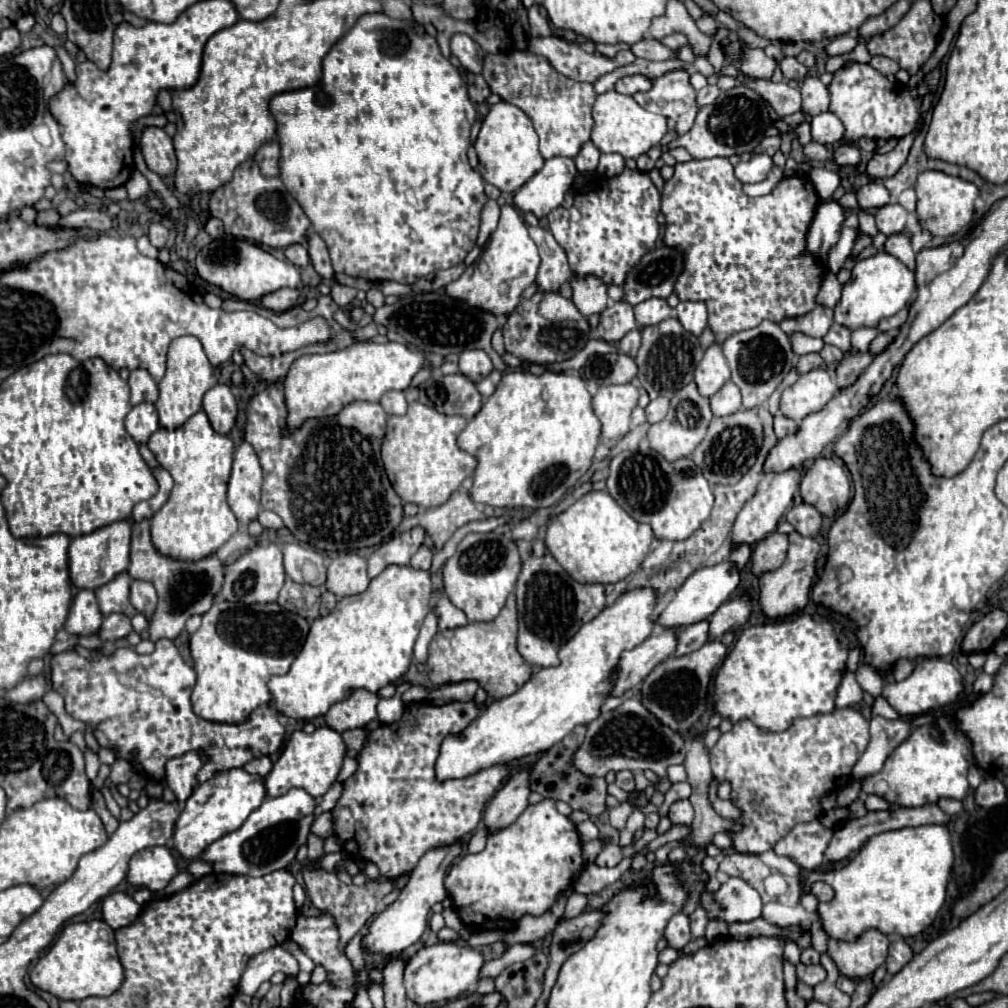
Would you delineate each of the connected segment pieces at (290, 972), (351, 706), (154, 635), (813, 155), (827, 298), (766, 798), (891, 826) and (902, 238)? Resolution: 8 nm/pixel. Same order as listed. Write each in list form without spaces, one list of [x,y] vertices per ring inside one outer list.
[[[280,945],[266,949],[248,961],[240,979],[240,991],[244,995],[254,995],[258,987],[264,981],[270,981],[270,977],[276,971],[286,973],[286,977],[296,977],[300,973],[298,961],[290,953],[286,953]]]
[[[356,689],[348,699],[334,703],[330,707],[330,711],[326,713],[326,723],[338,733],[364,727],[366,723],[376,719],[378,701],[380,701],[378,693]]]
[[[144,519],[136,523],[132,529],[128,575],[132,579],[152,581],[158,591],[158,607],[150,621],[150,641],[156,643],[162,637],[176,639],[178,633],[184,629],[184,623],[190,615],[196,615],[196,613],[204,615],[210,609],[214,597],[220,593],[224,567],[216,555],[208,555],[206,559],[198,563],[182,563],[182,561],[174,561],[170,557],[160,555],[150,541],[150,521]]]
[[[814,141],[808,143],[808,145],[804,147],[804,151],[806,151],[808,159],[812,159],[812,161],[828,163],[828,161],[834,159],[834,151],[830,151],[828,147],[824,147],[824,145],[820,145],[820,143],[814,143]]]
[[[826,271],[824,281],[822,281],[822,287],[820,287],[820,293],[818,293],[818,297],[816,297],[818,305],[824,305],[824,307],[834,309],[834,307],[838,305],[840,297],[842,297],[842,285],[840,285],[836,273]]]
[[[848,707],[848,709],[834,709],[830,715],[814,715],[814,717],[806,717],[806,719],[796,719],[794,725],[792,725],[790,729],[782,731],[782,733],[762,733],[762,731],[758,731],[758,727],[754,727],[754,723],[750,723],[750,721],[740,721],[740,723],[736,723],[728,733],[720,735],[718,743],[716,743],[716,745],[712,747],[712,751],[710,751],[710,763],[712,763],[712,773],[714,773],[714,777],[716,777],[718,783],[722,783],[722,781],[726,781],[726,779],[732,783],[732,799],[734,799],[736,805],[742,809],[742,815],[740,815],[738,821],[744,825],[744,829],[742,829],[740,833],[732,835],[734,849],[736,849],[736,851],[750,851],[750,853],[764,853],[764,851],[772,849],[774,843],[776,843],[778,839],[782,839],[782,835],[788,835],[794,825],[806,823],[806,821],[810,821],[810,819],[818,819],[818,815],[820,815],[820,811],[822,811],[820,805],[818,805],[818,799],[820,799],[822,795],[826,795],[826,793],[840,791],[842,787],[846,787],[846,785],[850,783],[852,769],[854,769],[856,761],[862,757],[864,751],[866,751],[866,719],[864,719],[856,709],[852,709],[852,707]]]
[[[934,803],[928,805],[920,805],[920,807],[900,807],[900,809],[890,809],[890,811],[868,811],[864,817],[858,819],[850,819],[846,821],[846,825],[842,825],[840,829],[834,831],[834,837],[824,853],[824,857],[830,863],[838,863],[844,861],[846,857],[850,857],[854,851],[858,851],[868,837],[878,835],[878,833],[886,833],[886,831],[896,831],[902,827],[918,827],[918,825],[930,825],[930,823],[948,823],[948,815],[942,813],[942,809]]]
[[[896,233],[896,235],[890,235],[886,239],[886,245],[884,245],[884,251],[898,257],[902,263],[906,263],[910,269],[914,269],[914,257],[916,253],[912,251],[912,245],[910,245],[910,237],[906,233]]]

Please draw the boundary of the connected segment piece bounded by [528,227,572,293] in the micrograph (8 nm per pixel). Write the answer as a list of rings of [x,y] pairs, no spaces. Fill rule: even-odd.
[[[528,227],[528,231],[530,231],[530,237],[534,239],[534,243],[538,245],[540,257],[542,257],[542,265],[540,265],[538,275],[536,275],[538,291],[542,291],[542,293],[558,293],[560,287],[564,283],[568,283],[570,277],[572,277],[566,253],[556,243],[556,239],[552,237],[552,233],[548,229]]]

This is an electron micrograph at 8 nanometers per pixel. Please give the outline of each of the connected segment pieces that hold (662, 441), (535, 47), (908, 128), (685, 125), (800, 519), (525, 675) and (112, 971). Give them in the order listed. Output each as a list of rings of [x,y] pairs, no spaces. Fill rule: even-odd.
[[[690,383],[686,387],[682,387],[684,391],[684,399],[690,399],[696,403],[696,407],[700,409],[702,419],[696,423],[696,427],[682,427],[680,421],[676,419],[676,411],[674,407],[668,411],[668,415],[656,423],[650,425],[648,429],[648,441],[650,447],[662,455],[666,455],[666,459],[682,459],[688,457],[696,445],[704,439],[706,435],[706,427],[712,419],[712,411],[710,411],[710,399],[702,397],[696,389],[696,383]],[[690,393],[690,397],[686,395]]]
[[[538,37],[528,41],[528,49],[534,55],[544,55],[552,67],[574,81],[594,83],[598,77],[630,65],[636,57],[630,49],[618,51],[614,57],[606,57],[600,53],[586,53],[576,43],[568,43],[560,37]]]
[[[852,63],[840,71],[834,73],[834,81],[830,83],[830,111],[834,111],[844,127],[846,135],[844,139],[848,143],[856,143],[860,137],[872,137],[872,139],[900,139],[908,133],[912,133],[916,121],[918,121],[918,109],[920,99],[928,93],[936,93],[940,83],[940,69],[932,69],[924,75],[924,79],[916,85],[902,85],[888,81],[882,73],[872,69],[870,65]]]
[[[674,69],[652,79],[652,89],[636,93],[634,99],[640,107],[674,119],[678,135],[690,131],[698,113],[696,89],[690,85],[690,73],[686,69]]]
[[[808,503],[792,505],[786,513],[786,521],[804,537],[816,537],[822,527],[822,515]]]
[[[510,595],[498,619],[488,623],[468,623],[464,627],[446,629],[432,639],[430,657],[426,663],[430,669],[428,673],[430,681],[434,685],[444,685],[474,679],[494,699],[516,693],[518,687],[522,687],[532,675],[532,667],[522,659],[522,655],[516,649],[516,635],[518,635],[516,601],[514,595]]]
[[[84,921],[66,925],[44,957],[30,971],[34,987],[56,995],[58,999],[82,1001],[98,995],[108,997],[122,985],[122,965],[118,961],[114,931],[104,921]]]

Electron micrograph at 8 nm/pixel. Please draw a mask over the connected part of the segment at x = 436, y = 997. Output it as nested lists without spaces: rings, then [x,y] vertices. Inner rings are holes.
[[[440,941],[436,945],[422,947],[408,959],[404,969],[404,987],[408,991],[408,999],[418,1005],[444,1003],[448,999],[456,999],[458,995],[476,987],[482,965],[484,955],[462,941]]]

